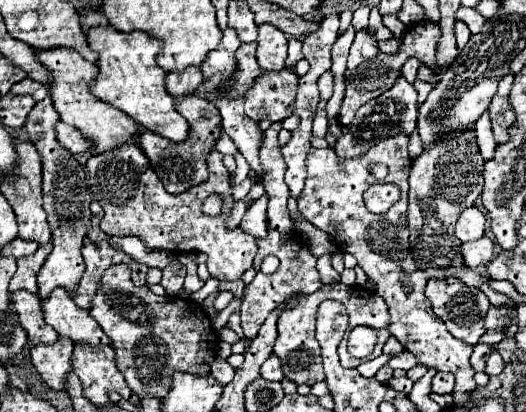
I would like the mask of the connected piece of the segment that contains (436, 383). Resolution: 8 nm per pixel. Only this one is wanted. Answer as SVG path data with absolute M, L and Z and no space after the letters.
M437 373L435 377L433 377L433 393L441 393L441 395L445 395L445 393L451 393L453 391L453 385L455 385L455 377L451 375L451 373Z

